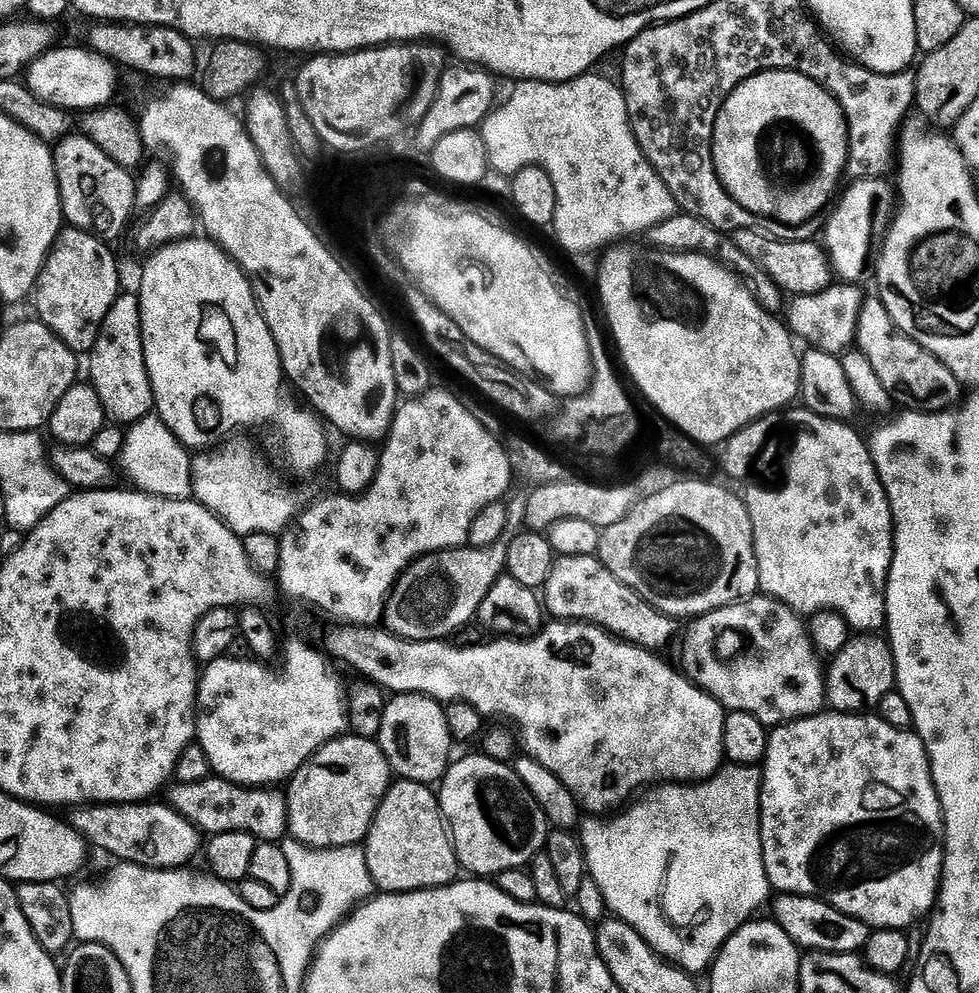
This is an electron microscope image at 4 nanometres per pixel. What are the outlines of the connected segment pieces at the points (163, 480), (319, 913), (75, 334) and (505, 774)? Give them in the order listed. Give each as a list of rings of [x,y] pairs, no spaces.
[[[159,415],[141,416],[127,429],[122,465],[141,492],[164,496],[167,500],[186,500],[192,496],[192,456],[180,439],[164,425]]]
[[[292,840],[290,846],[292,888],[281,895],[276,905],[282,906],[286,922],[296,920],[294,926],[300,928],[300,932],[310,932],[314,936],[312,942],[316,948],[310,948],[310,954],[315,957],[322,934],[331,936],[353,909],[373,895],[372,875],[363,847],[351,844],[341,848],[309,848],[300,840]]]
[[[71,226],[61,227],[58,238],[53,242],[48,256],[44,260],[44,269],[40,271],[38,287],[34,292],[36,312],[40,323],[51,330],[60,341],[77,354],[91,353],[96,340],[100,336],[100,327],[110,314],[110,306],[114,306],[117,296],[121,295],[120,268],[116,265],[116,256],[111,252],[109,245],[99,236],[84,232],[81,228]]]
[[[487,754],[479,755],[480,756],[464,756],[460,761],[457,759],[455,762],[449,763],[448,771],[444,773],[443,780],[439,781],[438,784],[438,799],[440,802],[440,811],[443,812],[444,819],[450,829],[452,843],[456,846],[456,857],[460,859],[461,869],[476,878],[495,878],[506,870],[514,870],[515,868],[527,869],[529,865],[531,865],[532,859],[535,858],[538,853],[545,851],[548,843],[550,825],[548,815],[542,810],[542,806],[538,801],[532,797],[531,790],[524,785],[515,767],[509,766],[505,761],[494,760]]]

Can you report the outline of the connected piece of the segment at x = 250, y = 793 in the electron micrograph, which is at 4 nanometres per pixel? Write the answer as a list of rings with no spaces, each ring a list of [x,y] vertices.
[[[211,778],[197,784],[171,785],[170,807],[195,824],[204,834],[245,832],[260,842],[280,842],[288,832],[288,798],[272,786],[245,786]]]

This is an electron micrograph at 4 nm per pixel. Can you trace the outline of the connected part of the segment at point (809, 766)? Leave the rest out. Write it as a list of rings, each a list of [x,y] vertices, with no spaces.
[[[821,710],[814,716],[804,716],[801,720],[790,720],[786,724],[773,727],[768,733],[768,749],[762,761],[762,779],[760,781],[760,833],[762,834],[762,850],[764,851],[764,865],[766,866],[766,874],[768,875],[768,883],[777,893],[824,900],[830,906],[842,910],[842,914],[858,918],[872,930],[882,928],[908,930],[908,927],[910,927],[915,920],[922,919],[924,915],[927,917],[929,913],[937,907],[940,877],[944,875],[944,812],[940,809],[940,799],[938,798],[936,787],[932,781],[932,764],[928,760],[926,746],[920,741],[920,737],[916,735],[915,731],[890,726],[885,720],[881,720],[879,715],[853,714],[839,710]]]

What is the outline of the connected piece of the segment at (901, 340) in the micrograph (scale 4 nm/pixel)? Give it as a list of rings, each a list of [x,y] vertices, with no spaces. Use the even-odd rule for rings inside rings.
[[[872,296],[860,306],[860,317],[856,323],[855,347],[870,362],[872,375],[882,382],[889,397],[908,410],[920,409],[926,412],[946,412],[961,403],[962,385],[954,374],[934,354],[930,354],[916,340],[897,328],[890,315],[889,305]]]

